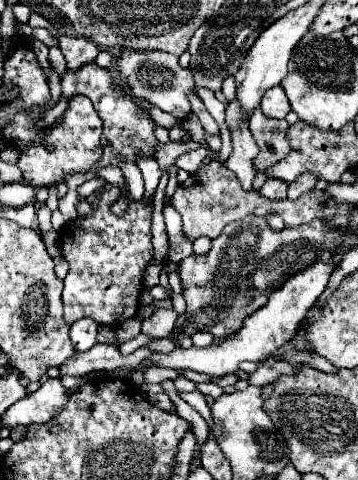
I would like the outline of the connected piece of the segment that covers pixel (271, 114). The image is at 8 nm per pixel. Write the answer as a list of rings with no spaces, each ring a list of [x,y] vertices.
[[[280,86],[270,88],[270,90],[262,96],[260,110],[262,110],[262,114],[268,116],[268,118],[278,118],[278,120],[282,120],[282,118],[290,112],[290,104],[288,104],[288,98],[286,98],[284,90],[282,90]]]

